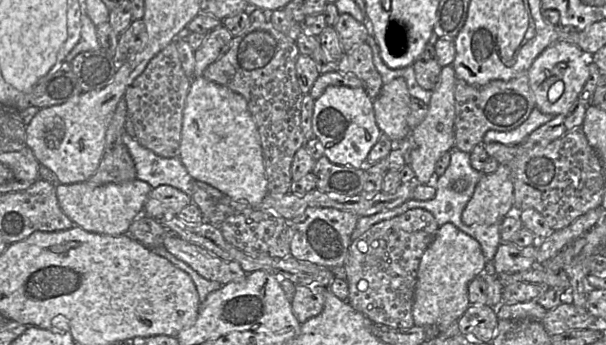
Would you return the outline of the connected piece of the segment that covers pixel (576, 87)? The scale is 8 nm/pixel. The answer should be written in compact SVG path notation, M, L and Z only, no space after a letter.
M560 41L547 47L532 63L527 76L535 105L544 114L566 113L578 100L588 78L588 56L577 46Z

